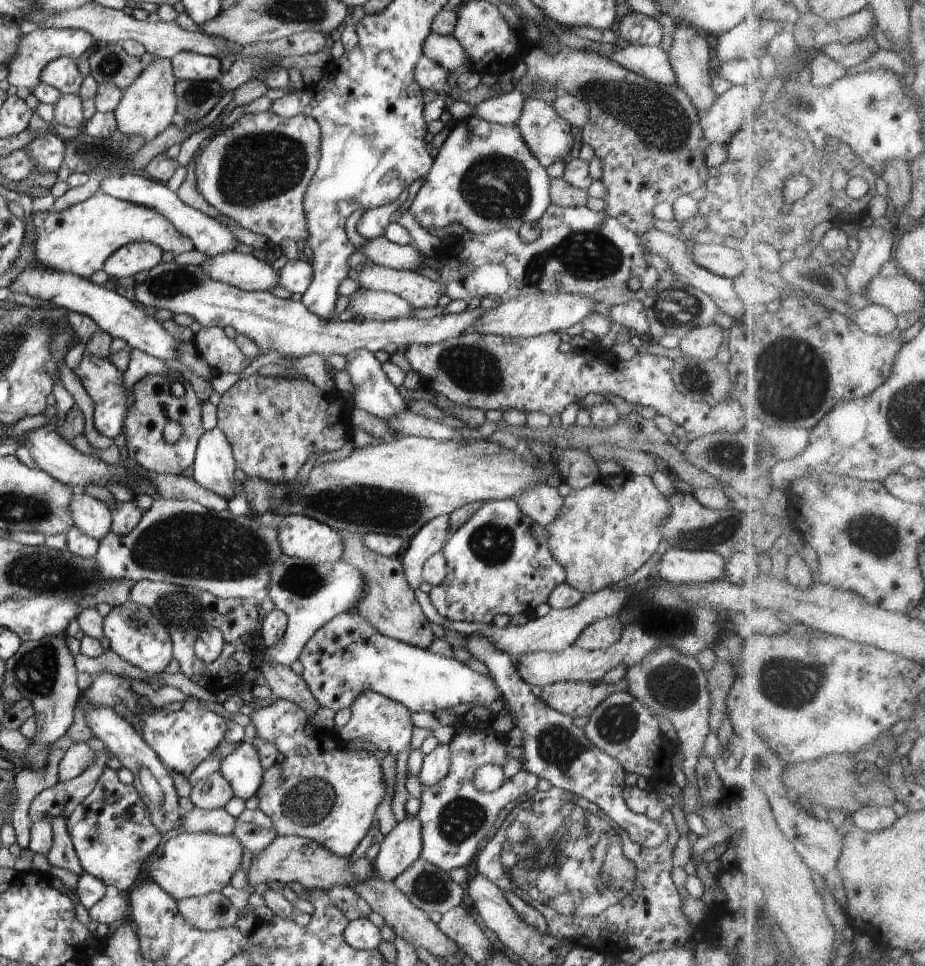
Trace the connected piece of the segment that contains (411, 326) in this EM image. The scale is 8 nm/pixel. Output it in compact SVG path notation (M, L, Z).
M172 260L169 263L158 263L142 282L136 284L134 290L130 290L131 299L146 308L166 308L174 314L188 314L194 316L203 327L220 327L232 326L237 334L242 334L250 338L258 346L259 354L265 354L270 350L276 350L284 356L295 356L300 358L314 352L320 352L324 355L342 355L346 356L349 352L356 349L372 351L383 350L383 348L392 342L400 349L409 344L416 343L419 345L431 345L452 337L458 337L462 333L473 330L476 321L487 311L482 307L474 309L463 308L461 313L444 313L435 316L431 320L415 320L413 317L402 317L401 319L385 321L363 322L351 321L325 321L316 314L311 313L302 301L293 299L281 299L268 291L243 291L235 286L216 280L211 277L208 271L205 271L200 265L181 265Z

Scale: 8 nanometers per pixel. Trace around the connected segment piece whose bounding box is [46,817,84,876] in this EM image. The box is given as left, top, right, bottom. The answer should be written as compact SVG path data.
M58 817L51 822L53 845L50 852L46 855L46 860L48 860L51 867L56 866L56 868L62 868L62 870L68 870L68 872L80 876L84 873L84 869L81 867L72 839L68 834L66 819Z

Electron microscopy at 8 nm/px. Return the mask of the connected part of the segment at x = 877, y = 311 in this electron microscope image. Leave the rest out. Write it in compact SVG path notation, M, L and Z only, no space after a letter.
M872 303L855 315L855 321L870 334L887 335L899 330L899 316L883 304Z

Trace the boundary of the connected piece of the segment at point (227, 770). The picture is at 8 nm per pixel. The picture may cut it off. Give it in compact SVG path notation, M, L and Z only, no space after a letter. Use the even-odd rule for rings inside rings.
M246 738L221 760L219 771L231 782L233 793L244 802L256 794L262 782L263 769L256 747Z

